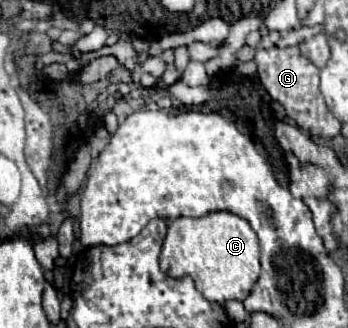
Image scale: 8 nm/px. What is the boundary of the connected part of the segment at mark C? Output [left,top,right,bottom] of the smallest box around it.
[160,211,260,303]

